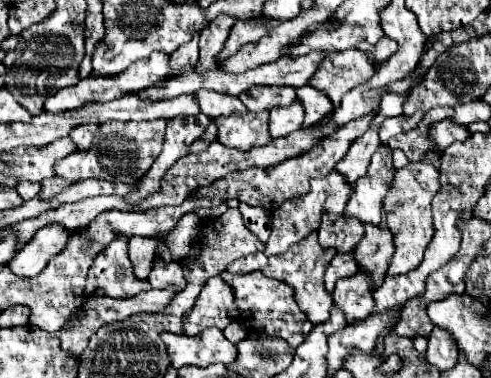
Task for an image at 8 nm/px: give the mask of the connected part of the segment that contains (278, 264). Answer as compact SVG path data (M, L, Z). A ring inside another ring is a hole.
M314 232L314 234L308 234L306 238L302 238L302 242L298 242L298 246L290 246L290 250L270 256L266 270L262 270L262 274L292 286L294 300L298 302L302 312L306 312L306 316L312 324L320 324L320 322L328 320L330 306L332 306L332 296L324 290L324 270L326 270L330 258L334 258L334 250L322 250L322 246L318 246L318 234Z

